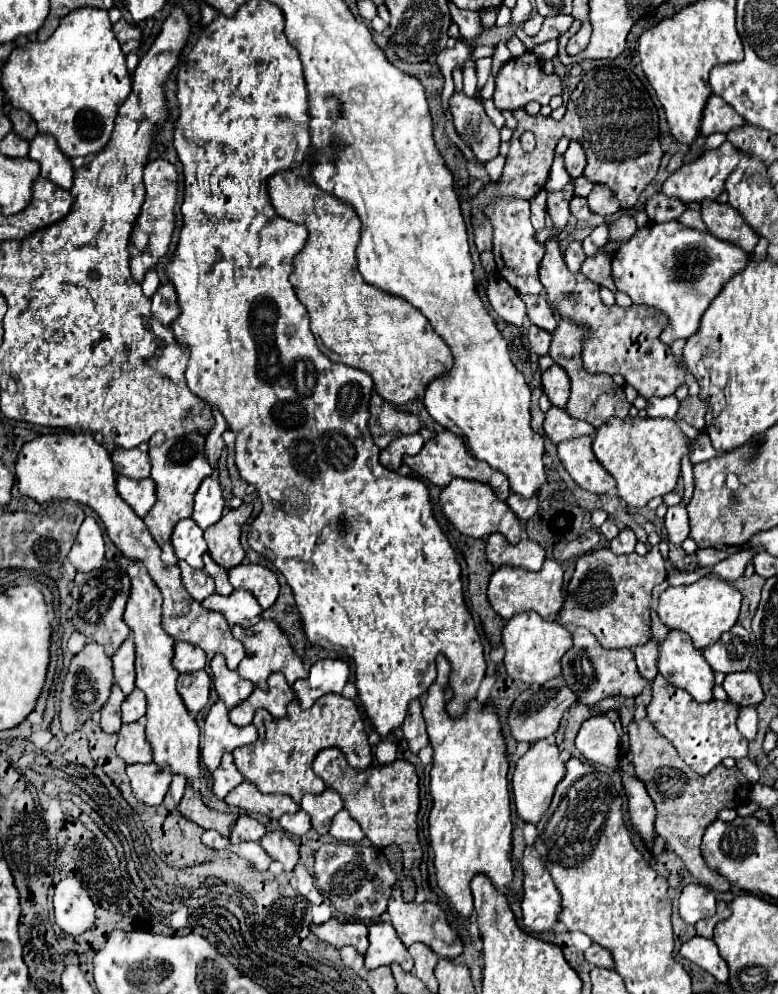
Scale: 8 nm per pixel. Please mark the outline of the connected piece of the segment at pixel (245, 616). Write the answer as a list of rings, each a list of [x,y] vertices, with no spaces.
[[[235,589],[227,597],[213,593],[207,599],[203,599],[201,605],[209,611],[221,613],[229,625],[241,625],[243,629],[251,627],[255,621],[259,621],[259,615],[263,613],[261,605],[245,589]]]

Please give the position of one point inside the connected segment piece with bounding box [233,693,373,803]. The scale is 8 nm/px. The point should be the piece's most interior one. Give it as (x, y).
(279, 761)

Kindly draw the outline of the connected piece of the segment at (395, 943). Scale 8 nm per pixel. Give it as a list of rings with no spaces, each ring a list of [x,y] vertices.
[[[375,923],[369,927],[369,949],[365,953],[365,967],[377,969],[391,963],[399,963],[405,971],[413,969],[413,959],[407,947],[399,941],[391,923]]]

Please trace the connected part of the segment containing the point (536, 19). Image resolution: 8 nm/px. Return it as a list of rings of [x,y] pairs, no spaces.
[[[533,15],[533,17],[529,17],[529,19],[523,23],[523,31],[525,31],[529,37],[535,37],[535,35],[541,31],[541,25],[543,25],[543,17],[541,17],[541,15]]]

